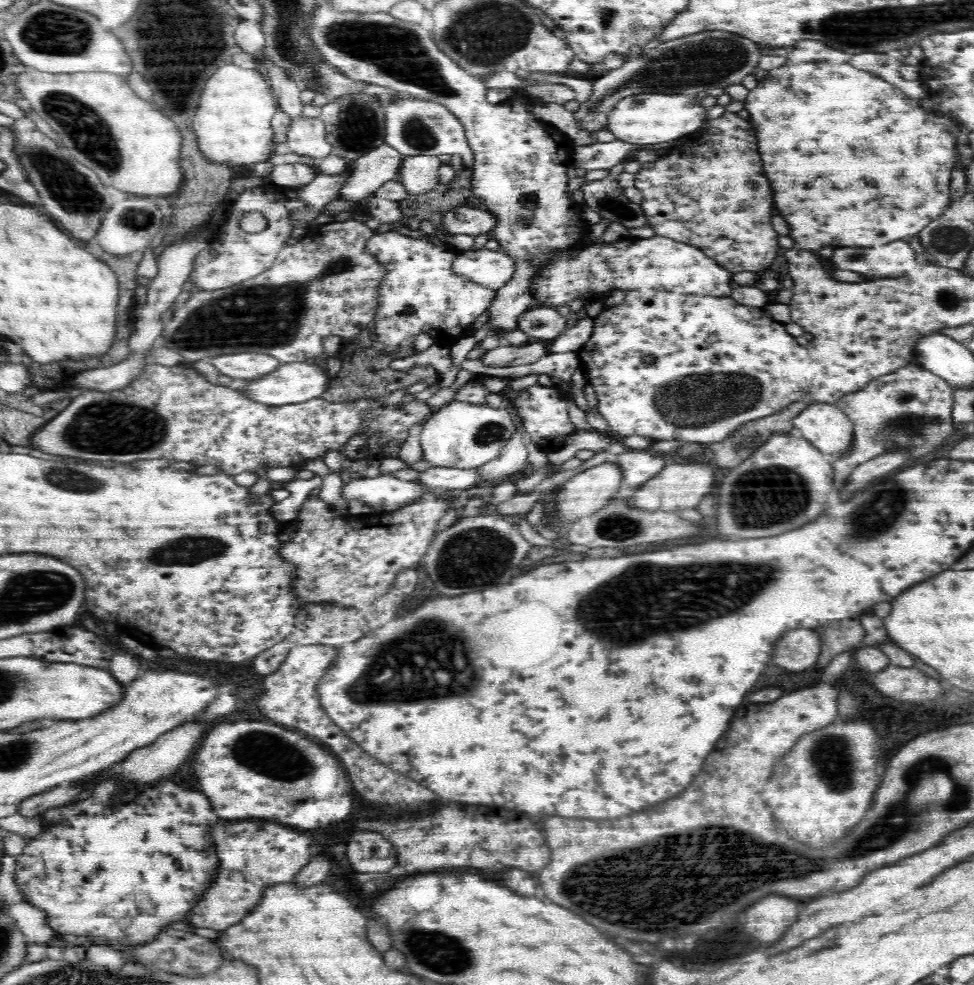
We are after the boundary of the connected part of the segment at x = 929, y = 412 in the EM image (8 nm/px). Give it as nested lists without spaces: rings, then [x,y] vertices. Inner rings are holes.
[[[915,363],[879,376],[860,390],[844,395],[836,406],[854,424],[854,439],[846,454],[831,458],[834,484],[838,488],[844,486],[858,464],[884,452],[908,451],[910,457],[920,460],[936,456],[940,446],[955,434],[952,418],[954,389],[941,376]]]

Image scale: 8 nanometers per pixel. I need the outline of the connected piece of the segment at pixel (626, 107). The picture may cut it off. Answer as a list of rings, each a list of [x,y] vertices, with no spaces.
[[[636,94],[620,100],[607,119],[607,128],[618,140],[641,145],[658,144],[680,139],[684,134],[696,133],[706,120],[706,110],[700,105],[700,101],[692,96]]]

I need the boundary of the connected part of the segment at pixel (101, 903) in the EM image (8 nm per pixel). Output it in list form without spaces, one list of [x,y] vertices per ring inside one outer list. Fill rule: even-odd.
[[[162,778],[162,780],[156,780],[152,784],[142,785],[142,794],[132,802],[132,804],[126,804],[120,812],[120,810],[110,810],[110,806],[106,806],[104,812],[112,812],[110,816],[102,816],[104,812],[100,814],[78,814],[78,816],[72,816],[72,820],[62,821],[56,825],[56,822],[50,822],[50,824],[42,824],[42,832],[33,839],[27,841],[26,846],[23,848],[23,853],[17,857],[16,862],[16,885],[22,889],[24,898],[28,904],[39,906],[42,908],[49,917],[50,926],[56,930],[56,932],[64,932],[64,934],[76,934],[76,936],[88,936],[88,938],[108,938],[108,940],[118,940],[122,942],[124,938],[128,938],[130,946],[142,944],[142,942],[148,942],[154,940],[162,930],[170,927],[172,922],[185,921],[188,912],[192,912],[192,908],[196,905],[196,902],[200,902],[201,894],[207,889],[208,885],[211,885],[213,878],[216,876],[219,860],[214,850],[213,840],[210,827],[212,824],[226,824],[226,820],[218,818],[216,812],[212,810],[210,802],[206,800],[206,796],[202,792],[194,792],[194,790],[182,790],[174,784],[174,779]]]

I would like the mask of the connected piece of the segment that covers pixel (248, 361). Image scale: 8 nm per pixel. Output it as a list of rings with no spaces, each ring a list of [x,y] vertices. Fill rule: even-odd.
[[[257,352],[228,353],[206,358],[222,374],[237,380],[254,380],[274,372],[281,362],[270,355]]]

